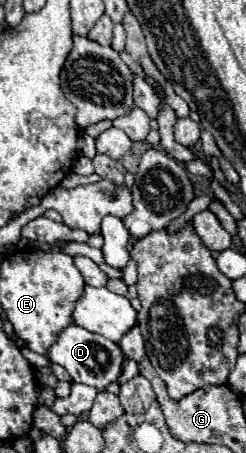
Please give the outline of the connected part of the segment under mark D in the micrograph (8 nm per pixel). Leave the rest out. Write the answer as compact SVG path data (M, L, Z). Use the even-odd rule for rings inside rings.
M70 324L68 328L62 330L58 342L50 348L48 360L64 366L68 370L68 374L72 376L72 382L82 382L96 390L106 390L106 386L116 382L116 378L120 376L124 354L120 350L120 346L114 344L112 340L108 340L100 334L88 332L76 324Z

